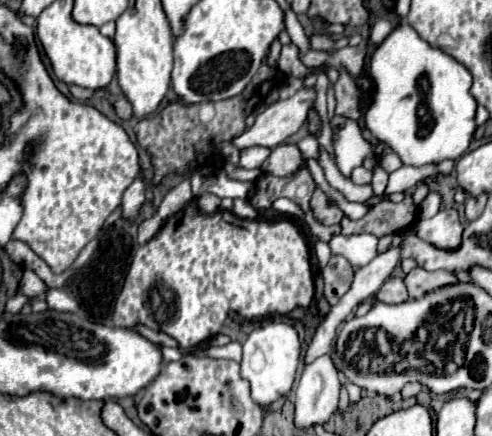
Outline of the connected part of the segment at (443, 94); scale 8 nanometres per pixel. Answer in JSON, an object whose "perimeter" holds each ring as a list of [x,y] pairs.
{"perimeter":[[[398,25],[372,53],[370,57],[370,79],[374,83],[372,97],[364,111],[366,129],[380,141],[386,143],[404,165],[422,167],[428,163],[440,163],[444,159],[456,161],[468,151],[470,139],[476,131],[476,99],[470,93],[472,75],[454,57],[442,49],[430,47],[422,41],[410,25]]]}

